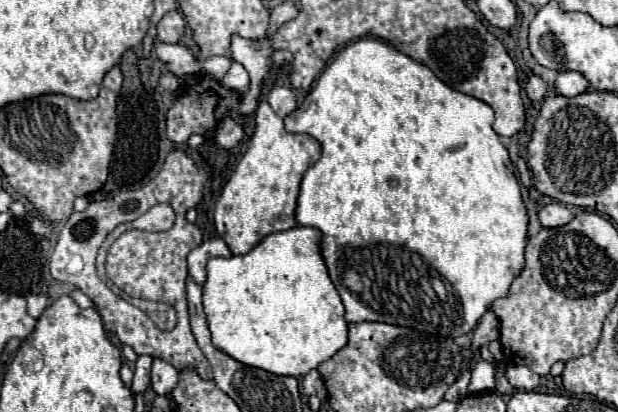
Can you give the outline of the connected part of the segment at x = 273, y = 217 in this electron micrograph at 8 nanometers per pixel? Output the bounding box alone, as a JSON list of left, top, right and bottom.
[215,102,321,254]

